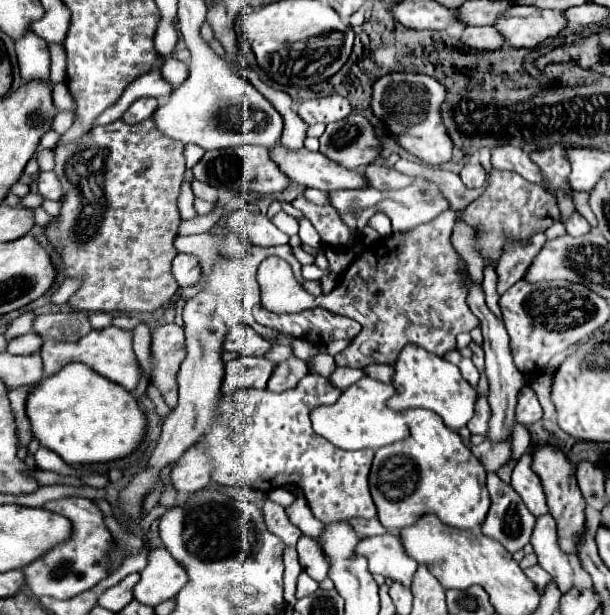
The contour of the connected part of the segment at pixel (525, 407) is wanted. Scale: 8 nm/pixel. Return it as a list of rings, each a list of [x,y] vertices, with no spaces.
[[[524,385],[518,393],[518,405],[516,405],[516,421],[522,425],[532,425],[542,419],[542,407],[538,403],[538,397],[530,385]]]

